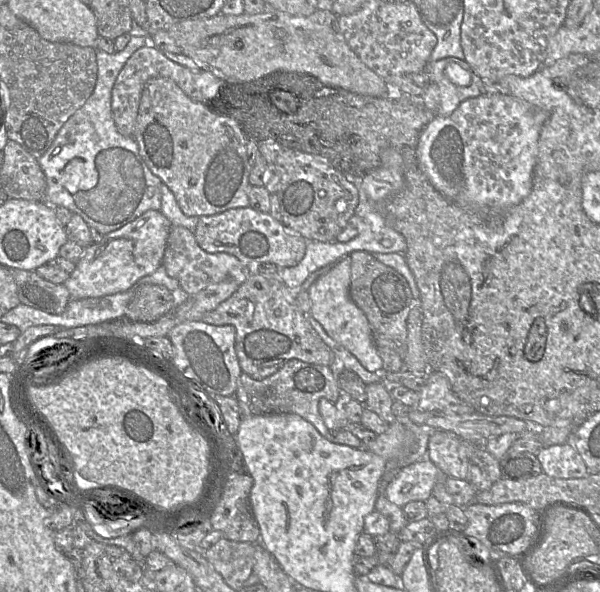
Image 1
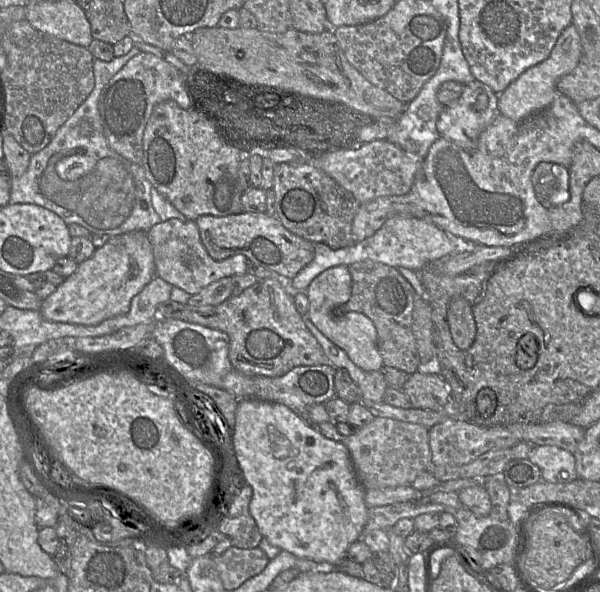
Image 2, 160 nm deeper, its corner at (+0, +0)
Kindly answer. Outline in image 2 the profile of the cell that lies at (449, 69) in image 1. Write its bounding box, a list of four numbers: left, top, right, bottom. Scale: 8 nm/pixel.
[437,80,500,151]

